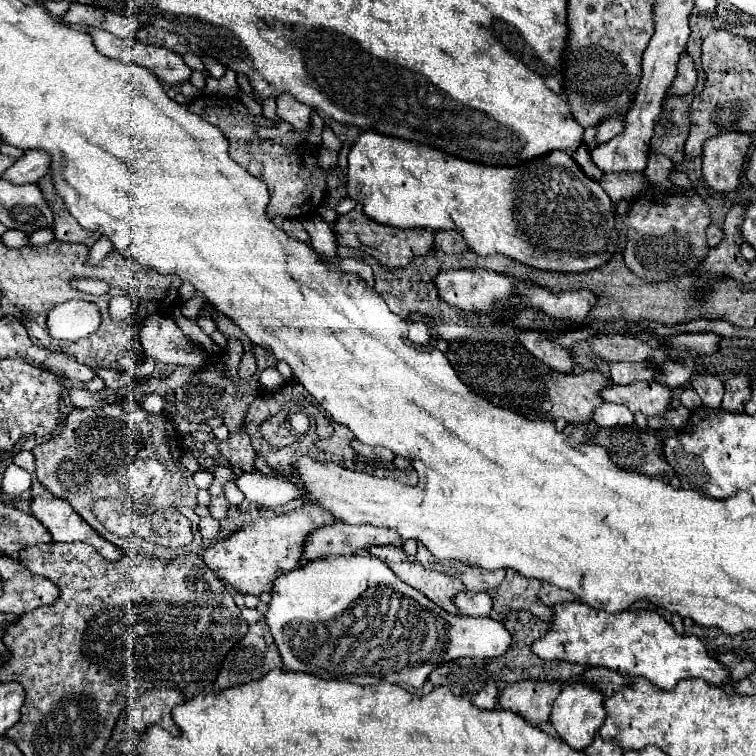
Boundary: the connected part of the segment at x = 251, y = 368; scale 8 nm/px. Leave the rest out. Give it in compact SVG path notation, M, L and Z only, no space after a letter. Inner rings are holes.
M245 344L244 357L242 357L240 367L238 367L238 371L240 371L240 379L250 379L250 377L256 373L256 370L256 359L254 359L254 355L252 355L250 346Z

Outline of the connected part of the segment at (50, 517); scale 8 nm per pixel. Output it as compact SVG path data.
M34 477L32 483L32 501L30 501L32 515L50 531L52 541L58 543L72 543L82 541L92 545L104 559L116 561L122 557L122 551L102 539L72 507L68 501L58 499L48 489L44 489L38 479Z

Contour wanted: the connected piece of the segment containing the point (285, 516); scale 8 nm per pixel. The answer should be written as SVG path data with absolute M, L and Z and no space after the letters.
M304 503L296 505L292 511L280 513L270 519L248 521L226 539L208 547L202 559L216 573L216 577L232 585L236 591L248 595L262 595L264 591L272 589L276 575L288 573L302 565L300 557L304 549L304 537L310 533L310 521L312 527L320 527L324 521L330 521L330 517L328 513L324 513L324 509Z

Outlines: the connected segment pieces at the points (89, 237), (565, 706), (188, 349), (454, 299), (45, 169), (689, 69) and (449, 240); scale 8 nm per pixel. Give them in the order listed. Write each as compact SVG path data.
M46 177L38 185L42 187L42 193L44 193L46 201L52 205L52 211L56 213L56 225L54 225L56 239L62 241L62 243L84 243L84 245L92 247L94 241L100 239L100 233L96 233L96 231L84 231L78 225L78 221L66 211L62 197L54 191L52 177Z
M568 683L566 687L562 687L562 693L554 701L554 709L550 717L550 723L554 725L558 735L576 751L582 751L594 741L594 735L604 725L604 721L606 721L604 695L586 683Z
M156 311L142 319L138 337L144 355L152 357L158 363L188 367L190 371L200 369L200 365L208 363L202 351L194 349L188 343L188 339L168 313Z
M484 269L440 273L434 283L440 289L440 297L464 313L490 313L494 301L508 299L516 289L516 281Z
M32 149L26 151L26 155L22 155L6 173L4 179L6 181L14 181L18 185L24 183L36 183L42 177L46 177L50 173L50 163L52 157L50 153L42 151L42 149Z
M682 53L680 61L678 61L678 77L676 83L672 83L670 93L690 93L696 85L696 69L692 65L692 59Z
M440 231L440 233L434 233L434 249L440 249L444 253L462 253L466 251L466 245L458 233Z

